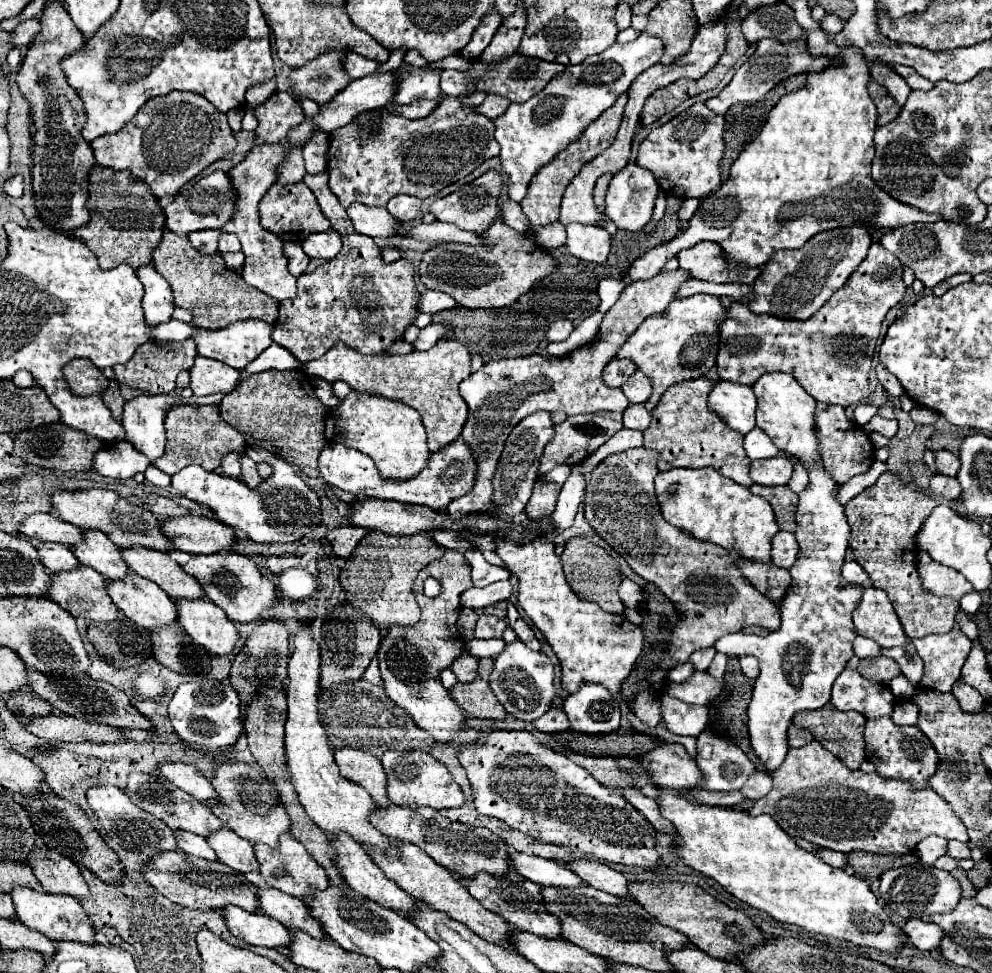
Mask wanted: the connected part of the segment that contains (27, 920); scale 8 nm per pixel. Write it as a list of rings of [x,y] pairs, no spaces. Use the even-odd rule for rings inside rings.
[[[14,888],[12,900],[16,904],[16,914],[22,924],[26,924],[32,930],[42,932],[50,940],[70,940],[80,944],[96,944],[96,930],[90,920],[90,916],[84,912],[82,904],[72,896],[54,896],[48,892],[38,892],[30,888]]]

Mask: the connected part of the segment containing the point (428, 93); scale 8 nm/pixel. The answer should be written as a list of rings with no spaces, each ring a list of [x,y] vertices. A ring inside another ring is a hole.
[[[402,66],[408,70],[402,84],[396,88],[394,102],[410,104],[414,100],[436,100],[440,96],[440,72],[424,72],[412,66]]]

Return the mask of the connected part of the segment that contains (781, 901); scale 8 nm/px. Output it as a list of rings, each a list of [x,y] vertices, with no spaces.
[[[662,742],[642,754],[640,762],[660,788],[658,804],[680,838],[676,854],[690,868],[714,878],[748,906],[770,914],[778,922],[796,924],[812,934],[854,942],[856,946],[876,948],[890,954],[900,952],[908,944],[908,936],[902,928],[892,924],[866,880],[848,874],[842,868],[832,868],[816,854],[800,848],[768,814],[752,818],[732,808],[692,804],[680,796],[682,790],[694,788],[702,776],[682,744]]]

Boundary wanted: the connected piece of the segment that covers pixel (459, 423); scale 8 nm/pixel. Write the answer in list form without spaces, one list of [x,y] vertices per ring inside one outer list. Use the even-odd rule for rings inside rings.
[[[440,340],[430,350],[412,350],[398,356],[364,356],[344,344],[334,344],[322,358],[310,362],[310,376],[318,376],[326,382],[344,380],[358,392],[366,390],[392,400],[402,400],[404,404],[418,410],[428,432],[430,452],[446,448],[462,434],[468,418],[468,406],[458,394],[458,384],[470,374],[470,352],[458,340]]]

